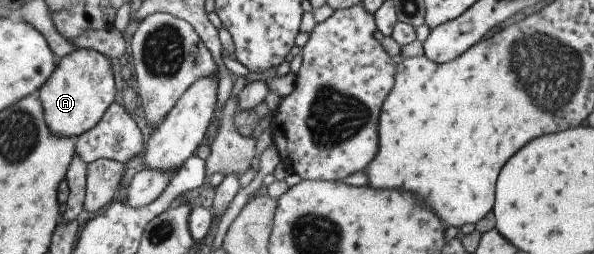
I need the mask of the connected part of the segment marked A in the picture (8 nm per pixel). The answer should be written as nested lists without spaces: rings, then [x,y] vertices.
[[[75,48],[71,53],[56,59],[54,70],[38,87],[37,93],[50,132],[75,139],[91,129],[115,99],[109,59],[91,48]]]

